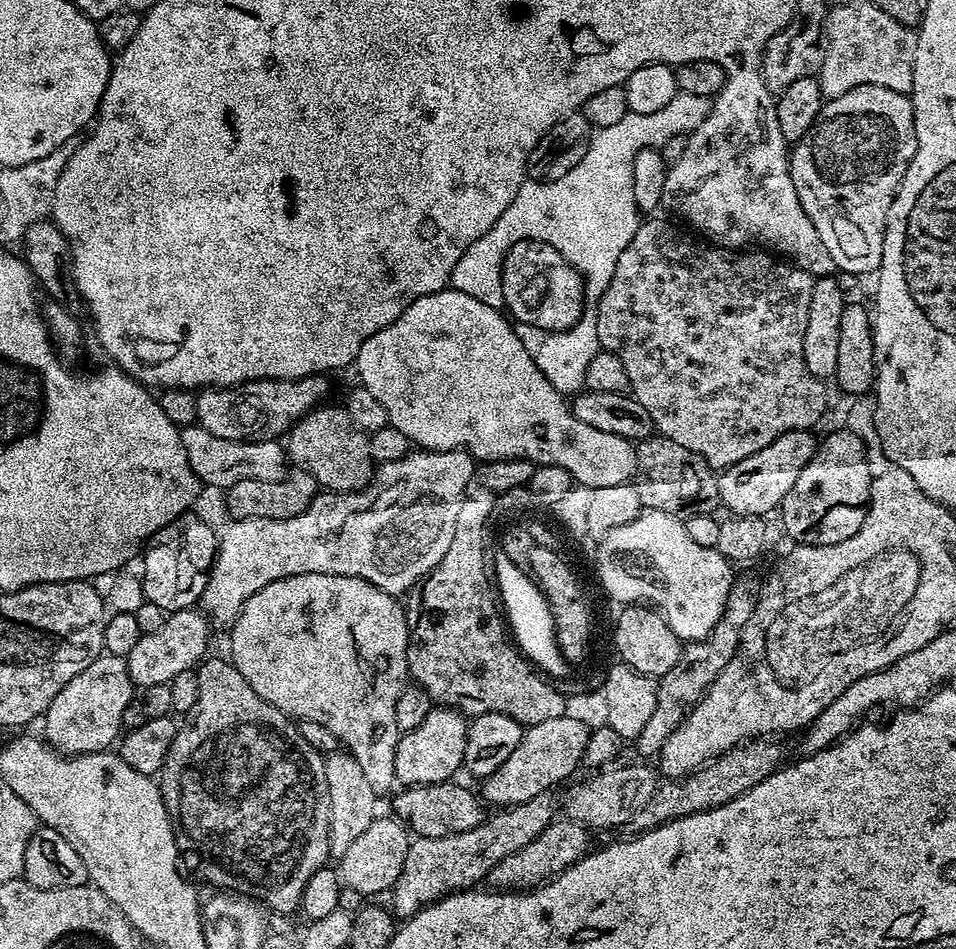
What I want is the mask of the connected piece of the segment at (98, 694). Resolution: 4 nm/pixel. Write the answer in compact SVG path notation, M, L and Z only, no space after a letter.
M101 654L86 670L74 674L54 702L44 711L43 735L57 752L65 756L85 756L109 751L121 739L122 714L134 698L134 685L128 673L128 662L122 656Z

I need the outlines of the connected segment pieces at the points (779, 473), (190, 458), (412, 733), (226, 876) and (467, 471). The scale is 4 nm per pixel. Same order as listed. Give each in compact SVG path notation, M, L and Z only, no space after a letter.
M807 428L790 430L786 434L774 438L774 442L770 442L770 446L758 450L758 454L750 454L750 458L742 458L742 462L734 462L734 466L723 469L716 478L721 505L725 509L728 507L727 511L734 516L764 518L767 517L767 512L775 513L779 509L780 503L786 498L786 494L790 494L794 482L798 482L798 474L802 474L802 470L806 470L806 462L810 462L810 458L814 458L818 440L812 435L813 433Z
M195 422L189 424L189 428L180 428L182 450L186 450L186 462L201 485L226 490L240 480L274 482L286 475L286 448L280 440L227 440L210 434L210 430Z
M433 706L418 730L410 730L400 737L394 758L397 781L404 786L451 781L455 772L464 768L468 726L464 713L454 708Z
M208 658L195 669L198 674L198 702L183 717L182 723L177 727L176 737L170 746L170 754L166 754L166 762L160 767L158 783L160 793L164 798L164 805L168 810L168 816L172 820L172 826L176 830L176 848L180 851L180 859L183 867L196 868L196 872L208 884L217 884L220 890L240 890L244 879L248 879L248 888L257 901L265 900L276 912L296 912L300 907L302 890L306 888L306 882L310 882L310 874L325 867L330 860L330 794L326 786L326 770L324 769L325 757L302 738L299 727L286 715L280 712L270 702L258 698L254 694L254 686L242 678L242 674L231 659L212 660Z
M412 450L409 451L407 456L381 463L373 471L368 483L363 488L356 489L355 492L321 491L310 502L310 506L306 506L306 510L302 510L302 514L298 514L294 518L282 518L281 520L275 520L274 518L232 520L229 523L229 528L225 532L221 531L219 533L216 560L212 564L211 572L208 574L206 590L201 594L198 601L199 607L204 615L210 618L213 625L224 624L224 626L231 626L238 618L242 605L251 596L258 594L258 590L262 590L262 586L270 586L270 582L278 582L282 578L290 578L298 574L342 574L346 578L362 578L366 582L378 586L378 590L382 590L386 594L397 598L403 597L402 594L407 588L413 587L412 589L415 589L423 581L424 577L428 575L429 570L434 566L438 566L438 562L442 562L442 554L446 554L446 549L450 547L450 538L454 538L454 522L458 522L460 497L464 495L473 471L474 461L466 452Z

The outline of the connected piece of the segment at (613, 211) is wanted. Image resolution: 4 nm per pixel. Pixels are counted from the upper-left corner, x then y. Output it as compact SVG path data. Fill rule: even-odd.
M676 91L674 98L662 110L655 114L634 114L628 111L614 126L597 128L590 138L590 146L586 154L582 154L582 162L574 166L562 178L541 182L538 180L525 179L524 185L518 190L514 202L502 210L498 222L478 238L478 242L470 242L466 254L458 258L458 266L452 271L451 287L462 290L462 294L470 294L470 298L478 298L478 302L486 302L486 306L500 308L502 297L500 287L502 286L502 266L506 254L518 242L523 240L537 240L543 244L554 246L562 258L572 265L573 270L580 275L584 281L585 301L595 302L602 298L606 286L610 286L610 278L614 278L614 266L618 258L622 258L622 250L630 246L630 238L640 229L642 213L634 202L634 186L632 185L632 163L643 148L659 149L672 135L685 135L693 128L700 128L704 120L713 115L714 104L711 99L702 94L686 94Z

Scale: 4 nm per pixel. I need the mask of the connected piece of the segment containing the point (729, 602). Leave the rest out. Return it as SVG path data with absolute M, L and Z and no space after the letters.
M737 579L726 598L726 606L710 634L701 640L689 640L681 647L678 662L674 662L674 670L659 677L656 685L658 702L654 702L654 714L650 714L650 722L646 722L646 730L637 736L634 747L644 756L655 757L662 750L666 738L684 721L688 711L704 696L704 692L722 674L726 662L734 658L740 645L740 632L744 629L754 613L758 588L748 580Z

